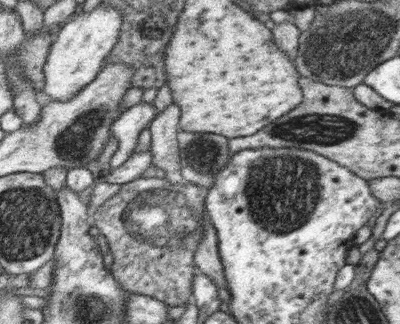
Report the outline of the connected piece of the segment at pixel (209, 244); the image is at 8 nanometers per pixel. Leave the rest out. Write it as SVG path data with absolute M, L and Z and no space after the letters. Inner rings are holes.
M211 222L205 227L205 235L194 251L194 261L199 272L205 273L217 287L227 288L223 265L218 251L217 235Z

